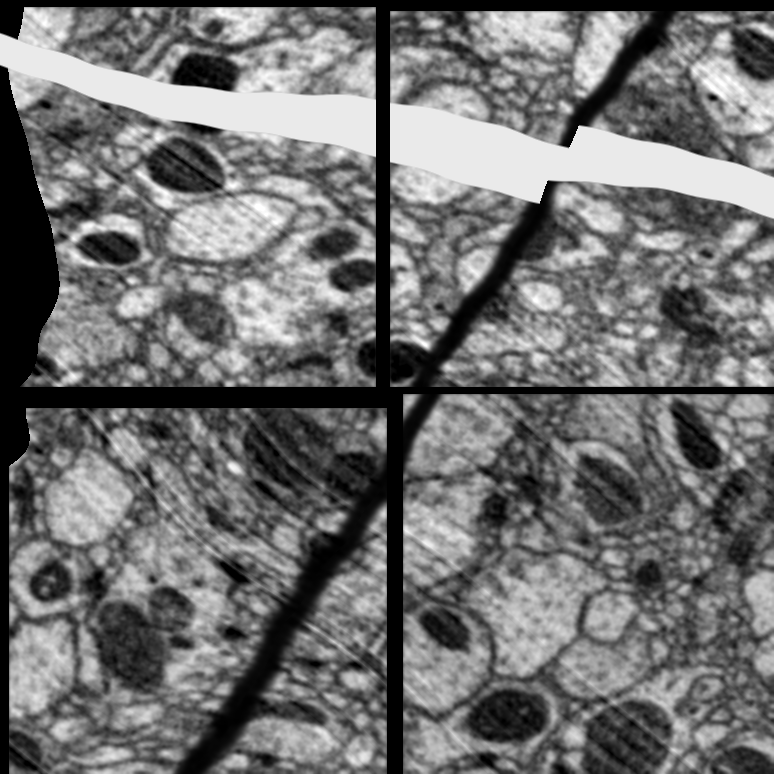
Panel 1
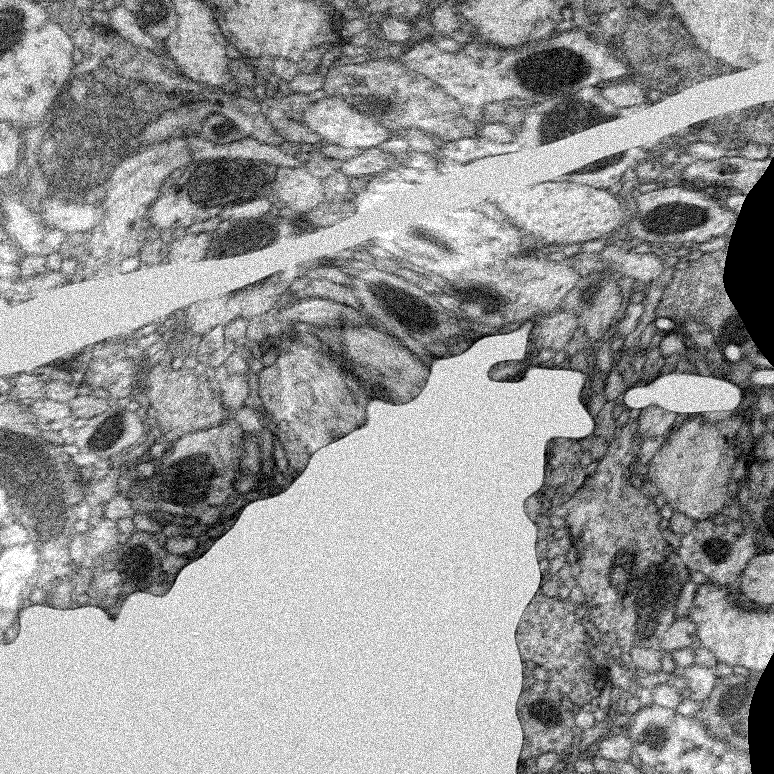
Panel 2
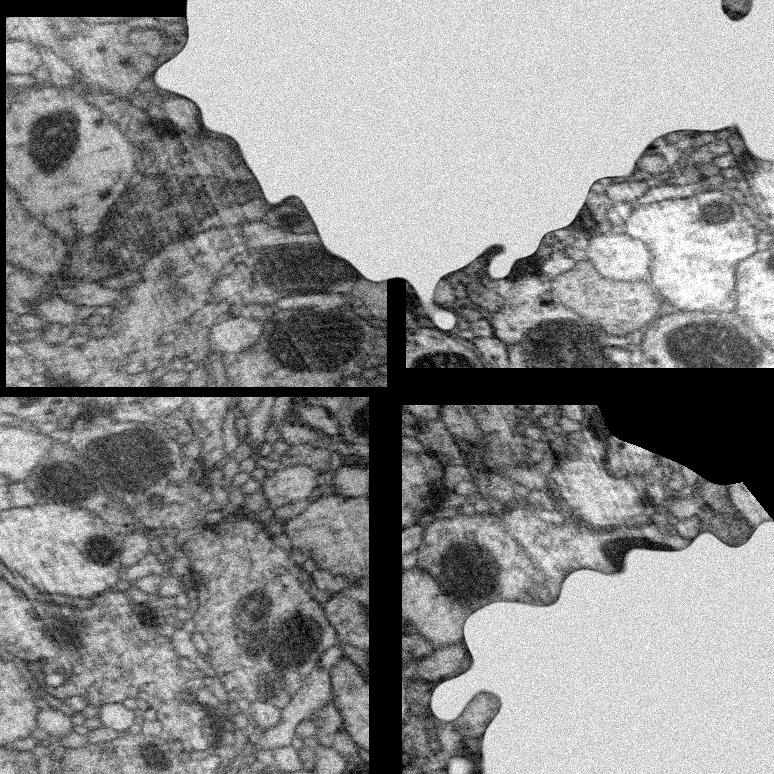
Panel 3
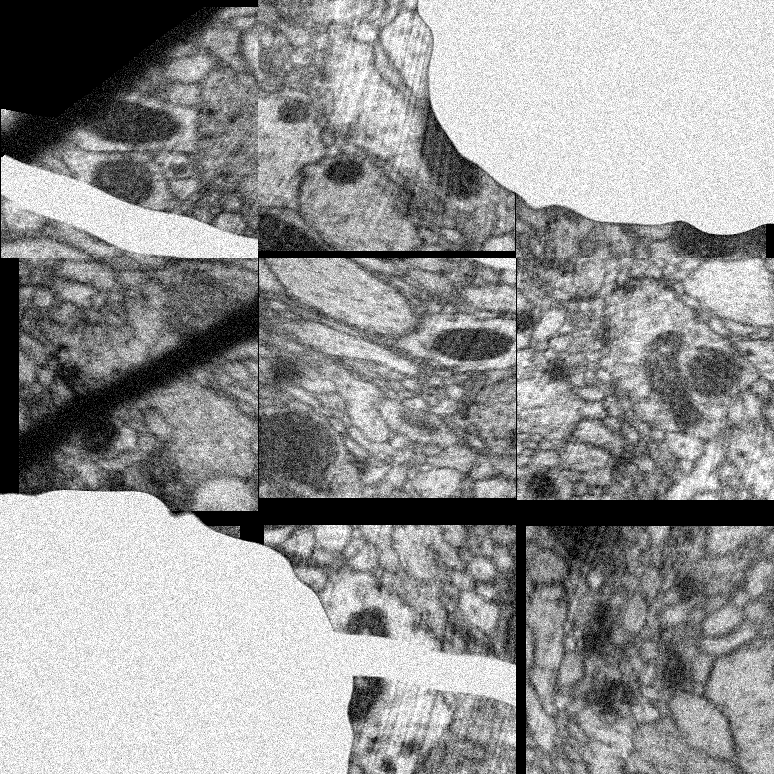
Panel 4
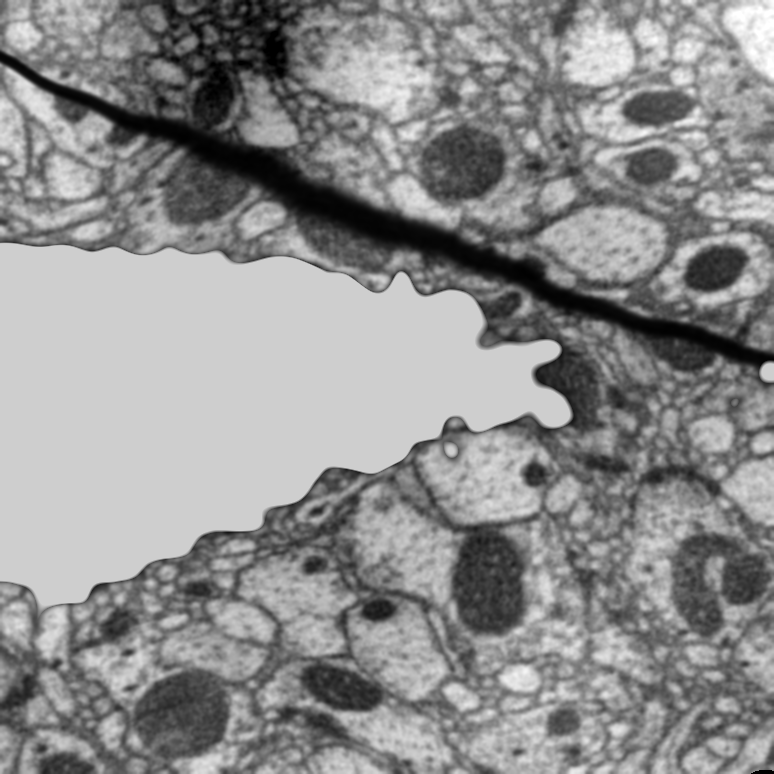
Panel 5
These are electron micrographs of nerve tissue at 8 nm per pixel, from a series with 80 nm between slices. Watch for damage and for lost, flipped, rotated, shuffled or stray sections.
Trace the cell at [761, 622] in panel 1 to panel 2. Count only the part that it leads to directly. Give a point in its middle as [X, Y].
[13, 570]

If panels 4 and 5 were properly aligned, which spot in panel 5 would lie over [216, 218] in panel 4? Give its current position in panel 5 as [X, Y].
[748, 179]

